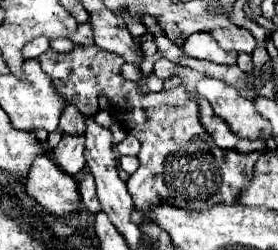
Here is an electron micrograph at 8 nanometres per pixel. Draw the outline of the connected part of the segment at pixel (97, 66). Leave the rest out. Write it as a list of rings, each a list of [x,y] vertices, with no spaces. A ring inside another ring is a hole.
[[[76,46],[72,52],[56,52],[50,48],[40,56],[40,66],[52,78],[66,104],[80,108],[84,115],[94,115],[100,110],[98,99],[104,92],[112,116],[128,134],[142,142],[138,154],[140,168],[126,182],[134,206],[140,212],[154,208],[160,200],[170,200],[178,208],[198,212],[216,204],[234,204],[240,190],[252,180],[252,170],[260,152],[240,154],[236,150],[218,148],[198,122],[198,106],[184,88],[142,94],[136,82],[120,74],[124,60],[96,46]]]

